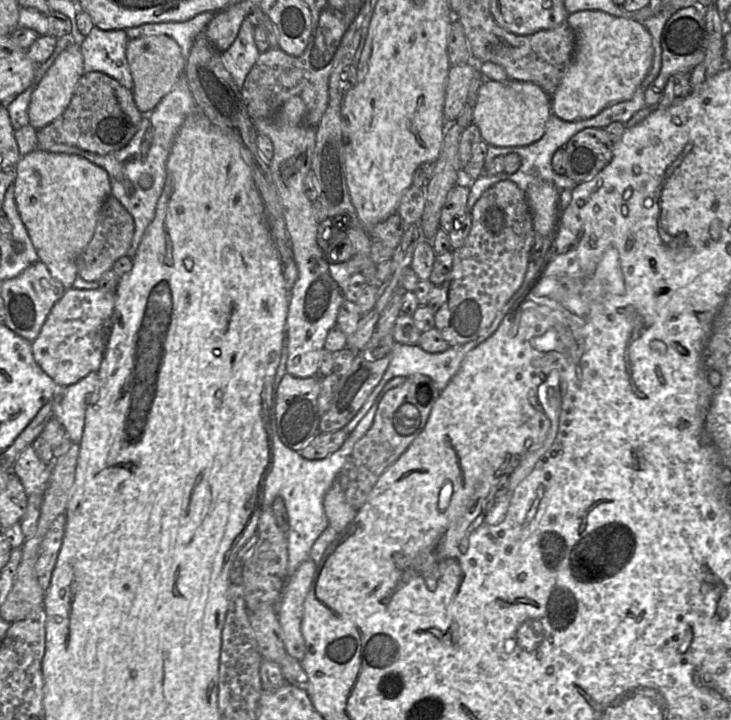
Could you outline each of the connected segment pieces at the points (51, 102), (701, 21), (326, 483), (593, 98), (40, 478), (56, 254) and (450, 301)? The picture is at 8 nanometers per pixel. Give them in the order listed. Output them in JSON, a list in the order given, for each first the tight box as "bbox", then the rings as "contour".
[{"bbox":[28,44,84,130],"contour":[[[74,44],[67,47],[60,53],[32,93],[28,109],[29,125],[40,130],[58,119],[69,106],[76,85],[84,74],[84,61],[80,46]]]},{"bbox":[645,6,709,107],"contour":[[[691,6],[673,13],[663,27],[660,43],[661,69],[657,78],[645,90],[645,107],[657,105],[670,76],[678,73],[689,74],[704,59],[709,45],[709,32],[704,10],[699,6]]]},{"bbox":[262,431,359,576],"contour":[[[274,431],[274,436],[270,436],[271,465],[264,483],[262,511],[271,508],[276,498],[284,501],[288,515],[288,576],[292,575],[303,561],[310,559],[314,542],[329,526],[323,507],[324,496],[358,440],[359,437],[346,439],[331,455],[320,460],[308,460],[298,451],[286,446],[277,431]]]},{"bbox":[551,10,653,121],"contour":[[[596,10],[569,14],[566,23],[574,32],[575,50],[566,74],[551,97],[552,114],[564,121],[583,120],[610,105],[631,99],[653,63],[652,38],[644,25]]]},{"bbox":[12,445,52,496],"contour":[[[31,445],[25,447],[15,460],[12,473],[21,481],[27,496],[44,495],[50,475],[52,463],[43,462]]]},{"bbox":[14,150,111,289],"contour":[[[35,150],[21,157],[15,166],[14,185],[17,209],[39,260],[65,289],[71,288],[77,277],[77,259],[91,241],[101,208],[111,195],[108,173],[78,155]]]},{"bbox":[434,181,536,346],"contour":[[[500,181],[485,190],[470,213],[472,226],[469,235],[460,248],[452,250],[452,269],[441,285],[447,292],[447,299],[434,316],[434,328],[450,346],[477,339],[491,325],[498,311],[517,293],[524,281],[536,237],[526,192],[512,181]]]}]

